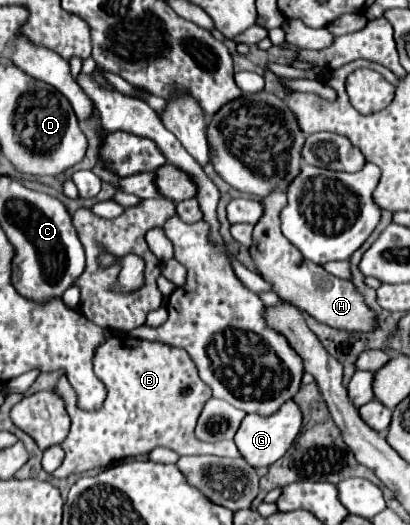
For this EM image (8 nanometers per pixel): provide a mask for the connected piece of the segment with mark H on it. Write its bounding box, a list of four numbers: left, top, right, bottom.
[250,191,378,333]

